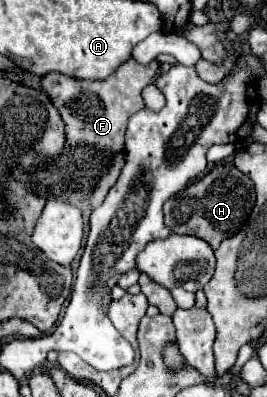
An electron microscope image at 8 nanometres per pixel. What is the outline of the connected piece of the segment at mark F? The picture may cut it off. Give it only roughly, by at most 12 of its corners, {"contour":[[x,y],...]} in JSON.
{"contour":[[125,61],[103,81],[49,73],[41,85],[69,145],[107,159],[145,107],[157,61]]}

